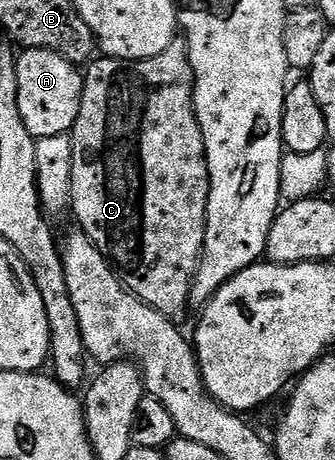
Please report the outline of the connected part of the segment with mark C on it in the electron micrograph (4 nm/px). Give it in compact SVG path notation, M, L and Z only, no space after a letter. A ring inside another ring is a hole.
M177 36L162 52L153 58L137 62L123 62L120 58L107 56L97 57L87 67L84 74L84 91L82 92L82 108L78 108L78 120L74 120L70 137L72 140L72 193L70 195L71 213L76 213L79 229L102 252L102 256L120 275L125 290L138 296L150 308L162 312L162 316L180 320L190 310L192 282L196 279L196 269L200 267L200 254L204 251L204 237L208 223L208 197L210 196L210 176L208 161L204 147L204 133L198 124L198 116L194 108L192 93L194 92L194 72L190 68L188 43L183 37Z

